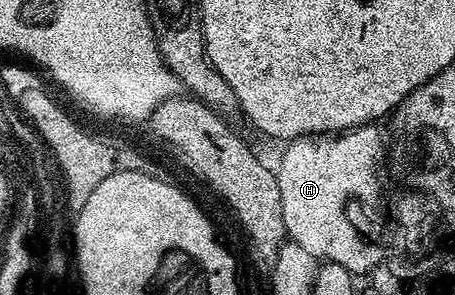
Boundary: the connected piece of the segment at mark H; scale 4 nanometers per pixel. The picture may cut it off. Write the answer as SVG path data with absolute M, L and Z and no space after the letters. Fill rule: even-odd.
M367 125L353 131L295 139L285 144L286 152L276 166L289 242L308 249L316 260L344 265L355 277L377 265L377 246L368 240L358 243L358 235L346 227L346 219L342 219L338 207L342 207L342 187L354 187L358 183L362 163L370 163L370 155L374 155L374 147L378 147L382 135L377 126Z

